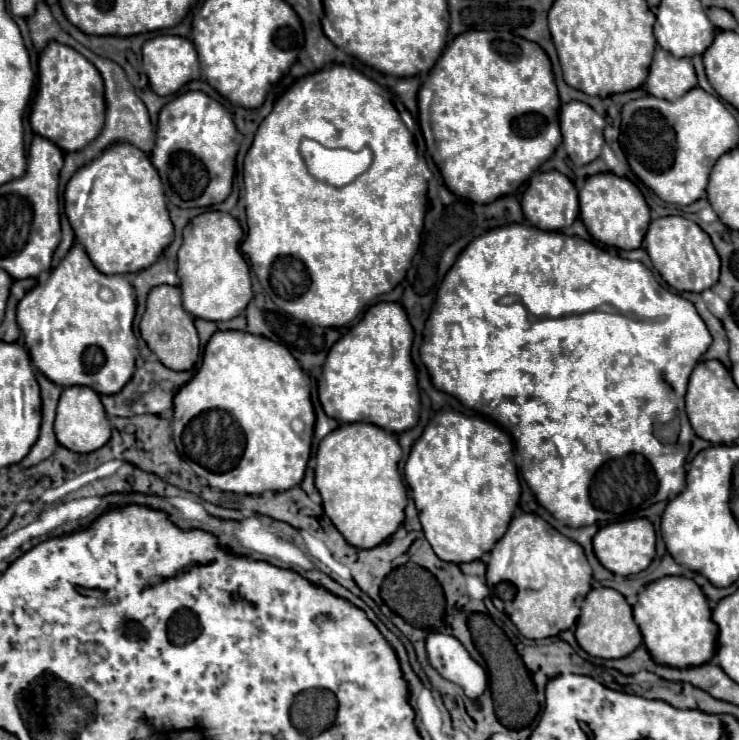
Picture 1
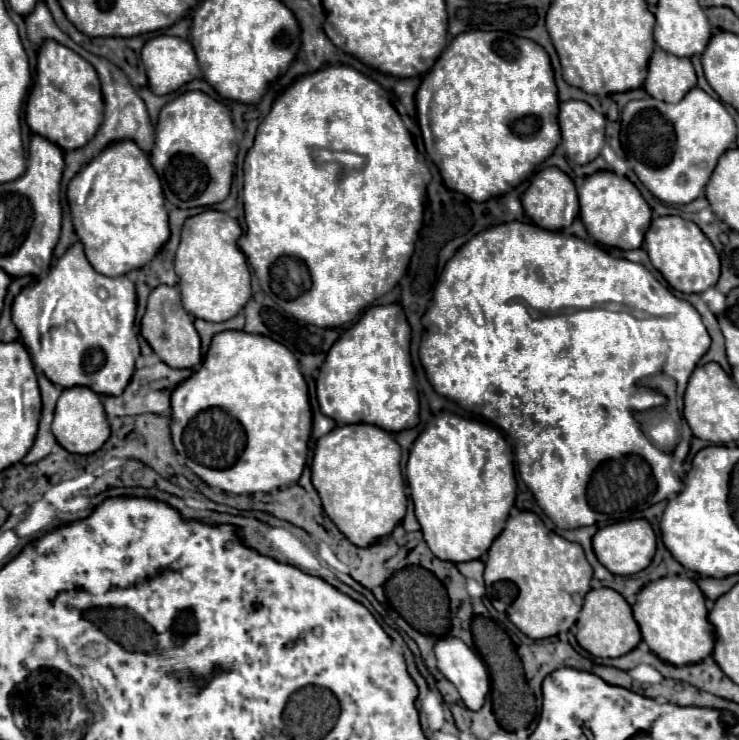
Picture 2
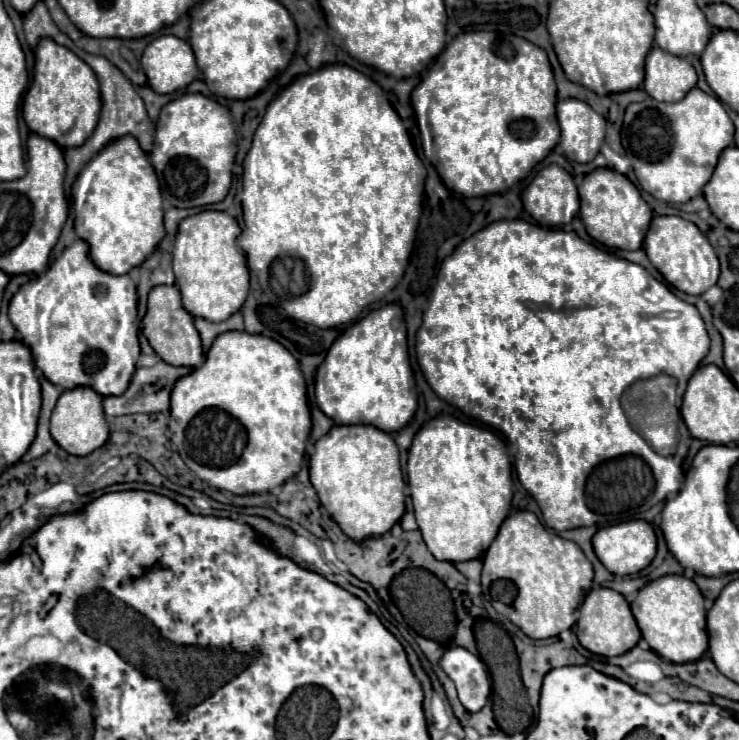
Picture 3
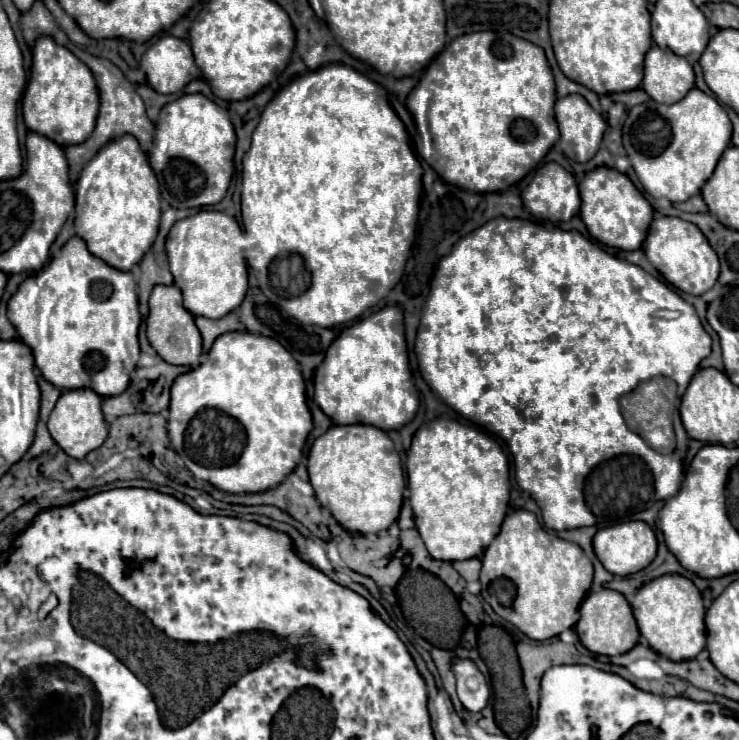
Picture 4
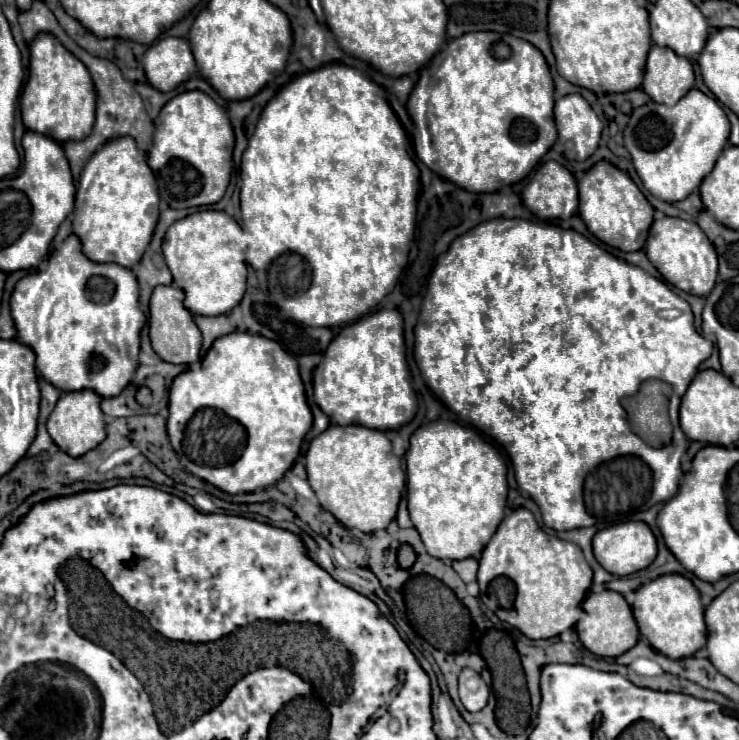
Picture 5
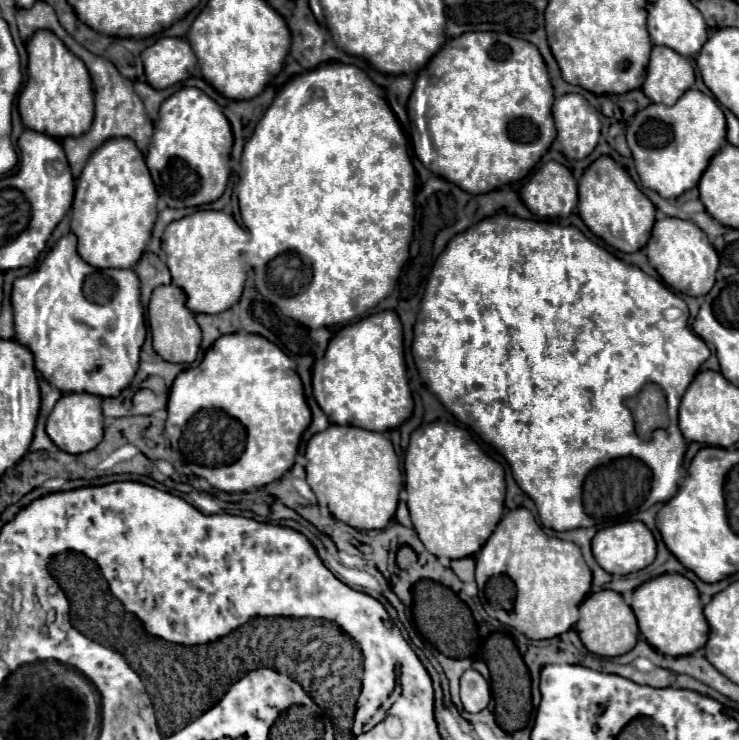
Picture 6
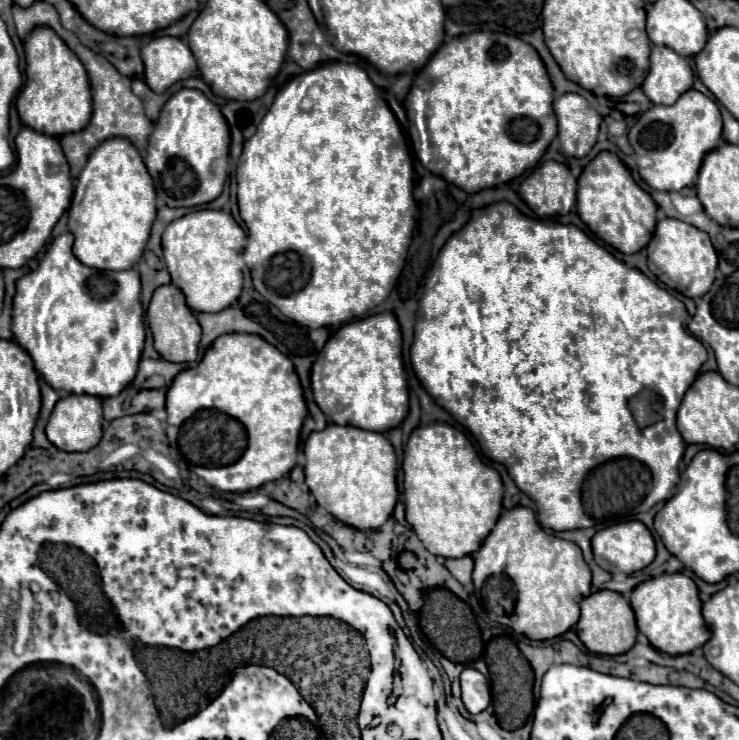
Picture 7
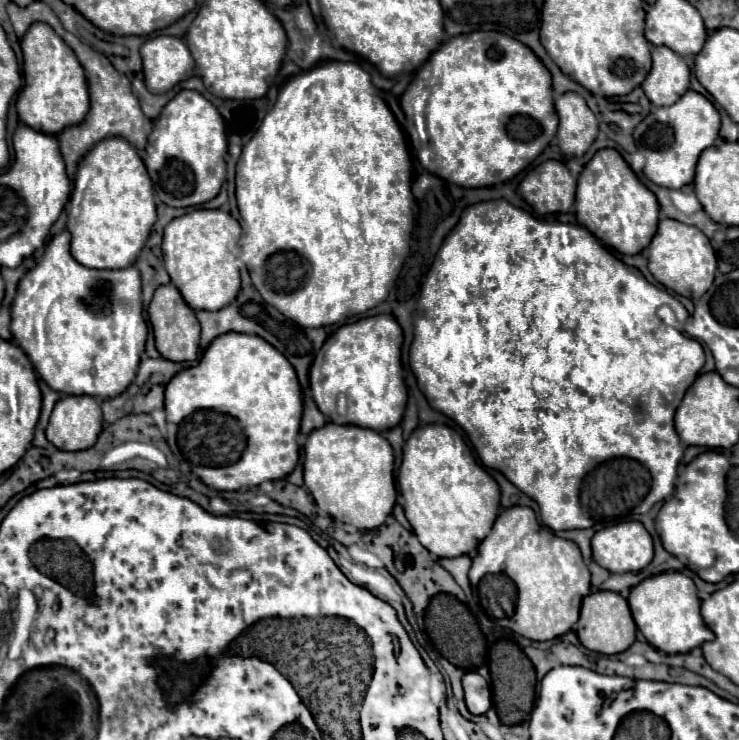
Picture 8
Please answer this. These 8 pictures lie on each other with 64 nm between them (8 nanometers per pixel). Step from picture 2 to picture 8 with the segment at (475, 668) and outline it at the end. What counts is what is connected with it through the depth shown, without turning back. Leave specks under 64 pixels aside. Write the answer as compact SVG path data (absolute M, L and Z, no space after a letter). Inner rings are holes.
M466 672L462 676L462 688L464 688L464 702L470 714L484 714L492 706L490 686L478 672Z

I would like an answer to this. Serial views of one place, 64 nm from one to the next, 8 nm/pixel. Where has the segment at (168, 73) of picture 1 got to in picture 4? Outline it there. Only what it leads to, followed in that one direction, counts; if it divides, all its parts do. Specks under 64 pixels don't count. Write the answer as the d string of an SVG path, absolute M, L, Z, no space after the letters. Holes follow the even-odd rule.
M176 36L158 38L142 56L140 68L160 94L174 94L200 76L190 46Z

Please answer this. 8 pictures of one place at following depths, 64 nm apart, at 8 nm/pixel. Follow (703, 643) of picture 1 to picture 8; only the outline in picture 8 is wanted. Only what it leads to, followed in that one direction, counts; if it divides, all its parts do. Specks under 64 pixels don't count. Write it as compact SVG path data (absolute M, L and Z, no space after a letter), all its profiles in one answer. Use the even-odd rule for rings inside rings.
M662 572L642 580L632 588L628 604L644 638L666 654L690 652L692 648L712 640L710 628L700 616L700 598L696 596L696 586L692 578L684 576L682 572Z

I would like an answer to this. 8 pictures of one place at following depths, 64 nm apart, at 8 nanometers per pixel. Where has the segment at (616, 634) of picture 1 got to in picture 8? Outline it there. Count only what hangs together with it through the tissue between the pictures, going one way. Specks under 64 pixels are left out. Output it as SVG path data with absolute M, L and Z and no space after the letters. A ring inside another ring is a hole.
M608 590L592 592L590 596L586 596L582 600L580 620L576 622L576 634L578 634L580 642L592 652L600 652L600 654L608 654L608 656L624 652L636 640L636 624L632 620L628 602L616 592L608 592Z

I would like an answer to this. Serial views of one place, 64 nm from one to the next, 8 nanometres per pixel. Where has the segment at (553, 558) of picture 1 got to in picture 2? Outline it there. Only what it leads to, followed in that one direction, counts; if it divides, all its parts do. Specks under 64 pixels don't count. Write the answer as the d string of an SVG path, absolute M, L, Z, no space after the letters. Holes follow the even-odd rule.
M518 512L506 520L502 534L494 540L486 558L486 586L500 580L516 584L518 596L506 612L514 626L528 638L540 640L570 630L590 590L592 566L580 544L570 542L550 530L534 512Z

